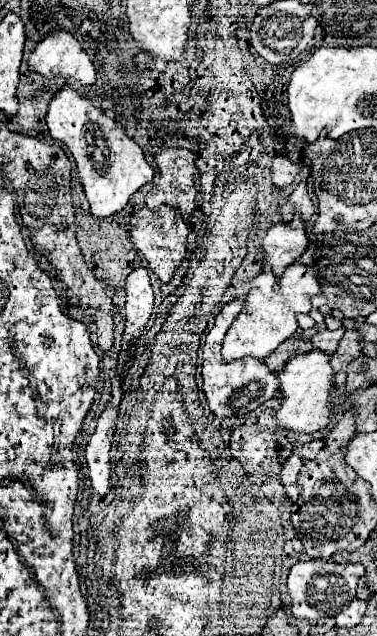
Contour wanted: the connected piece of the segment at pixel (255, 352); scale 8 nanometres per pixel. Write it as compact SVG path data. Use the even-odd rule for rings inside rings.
M292 263L290 267L286 267L286 271L280 275L278 281L274 279L274 275L270 271L262 271L250 283L250 291L244 301L244 307L224 337L222 359L226 363L242 359L242 357L264 359L282 341L286 341L288 337L294 335L294 331L298 329L296 315L312 309L310 297L316 293L320 293L320 283L318 283L316 275L300 263Z

